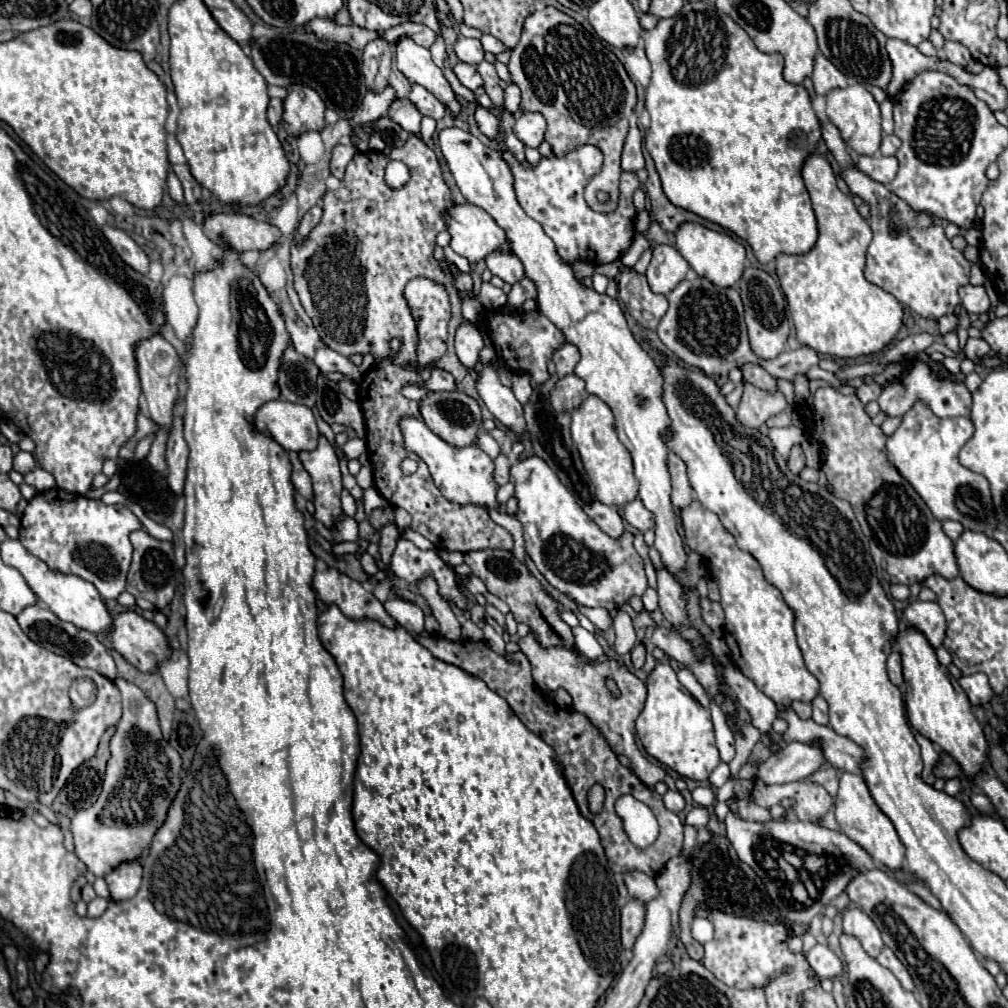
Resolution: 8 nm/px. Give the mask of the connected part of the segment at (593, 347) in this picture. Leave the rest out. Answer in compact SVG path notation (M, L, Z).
M459 128L441 130L439 148L465 200L483 208L507 232L513 252L525 266L527 278L537 284L539 310L547 314L557 328L561 328L569 344L579 348L581 360L575 368L575 374L585 382L587 394L599 396L613 410L619 440L633 456L635 476L639 480L639 498L655 516L655 548L659 550L665 568L677 576L679 568L685 566L687 556L677 530L679 522L669 498L671 478L665 464L669 448L663 440L663 432L669 426L669 416L661 400L663 378L655 360L629 332L617 300L609 298L607 294L597 294L593 288L585 288L575 278L571 266L559 258L557 250L553 248L553 240L543 232L541 224L523 212L515 198L513 174L507 162L501 158L501 152L487 148L471 132Z

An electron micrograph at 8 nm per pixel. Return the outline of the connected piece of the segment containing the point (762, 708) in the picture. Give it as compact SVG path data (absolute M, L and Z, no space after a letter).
M725 666L725 682L735 692L739 706L751 714L751 724L761 732L769 732L777 718L777 704L765 696L737 666Z

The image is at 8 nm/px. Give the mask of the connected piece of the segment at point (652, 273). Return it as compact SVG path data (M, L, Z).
M657 244L653 248L651 264L645 272L653 292L669 294L689 272L687 260L669 244Z

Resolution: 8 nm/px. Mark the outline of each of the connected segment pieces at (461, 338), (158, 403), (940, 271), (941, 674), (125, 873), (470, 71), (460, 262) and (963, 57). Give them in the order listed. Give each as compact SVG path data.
M463 320L463 324L457 328L457 334L455 334L455 352L469 370L477 364L481 348L483 348L481 332L477 330L475 324Z
M153 334L153 336L137 342L135 360L137 360L137 374L141 380L141 390L143 390L145 400L147 400L149 416L161 428L169 430L171 420L173 420L173 404L179 398L177 382L179 382L179 372L181 372L181 358L177 356L175 348L161 334Z
M823 122L823 140L841 166L841 176L853 194L859 194L869 206L869 226L873 230L873 240L867 250L865 278L893 294L901 304L907 304L915 314L927 320L939 320L941 316L953 314L955 306L961 302L957 290L969 284L971 262L963 252L955 250L951 240L945 236L941 224L933 224L933 216L927 212L913 212L905 200L893 196L887 186L871 180L867 174L855 168L853 158L843 142L839 130L831 122Z
M907 626L899 630L895 642L901 648L903 662L903 680L907 686L905 692L905 708L911 726L927 736L931 742L939 744L945 752L949 752L963 768L967 776L975 776L985 768L987 762L987 742L981 724L971 712L971 702L957 678L939 664L935 656L935 648L929 644L925 634L915 626Z
M129 862L121 864L113 872L105 876L105 882L109 886L109 894L113 900L129 900L137 894L141 886L141 864L139 862Z
M459 62L459 64L453 68L453 72L455 72L457 78L461 80L461 84L467 86L469 90L477 90L477 88L483 84L483 80L481 80L481 76L479 76L479 72L477 72L477 68L475 68L473 64Z
M445 248L445 256L447 256L447 260L451 260L461 272L471 272L471 264L469 264L469 260L463 258L463 256L459 256L459 254L455 254L451 248Z
M947 40L943 50L945 50L945 56L947 56L947 60L951 60L953 64L965 66L965 64L971 60L971 54L969 54L969 50L967 50L963 44L959 44L959 42L951 42L951 40Z

